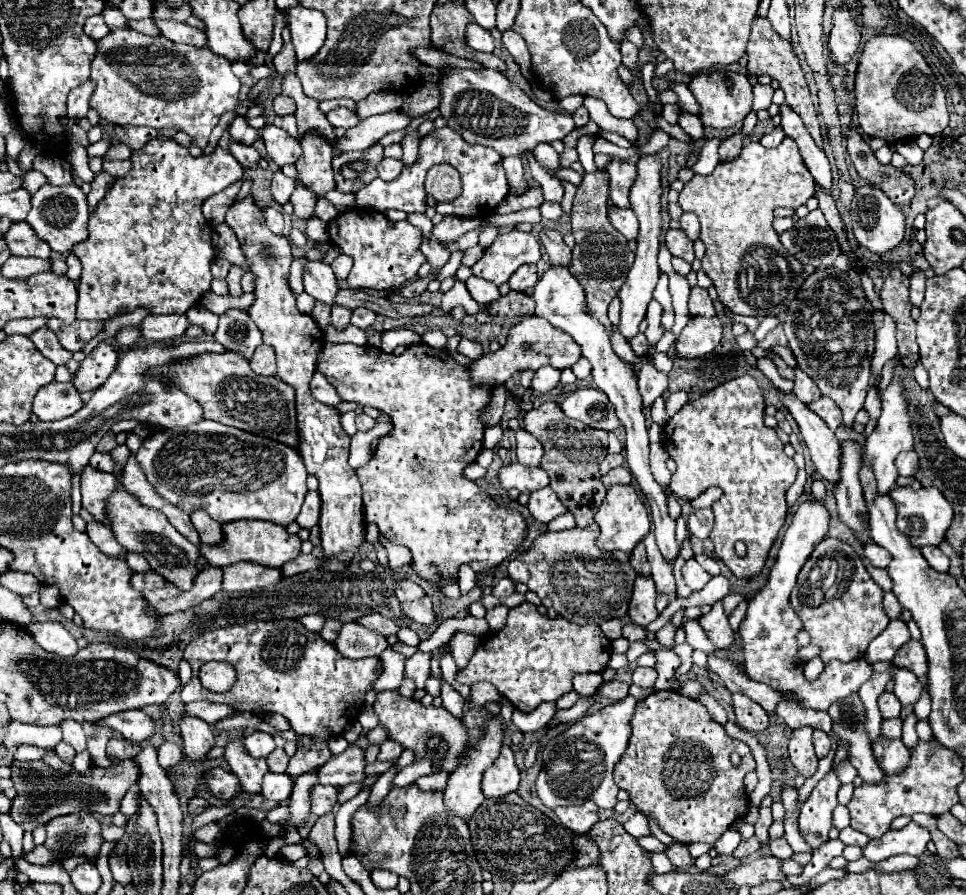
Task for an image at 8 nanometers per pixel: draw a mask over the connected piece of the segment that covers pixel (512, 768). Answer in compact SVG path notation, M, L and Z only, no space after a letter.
M502 746L498 760L484 772L482 792L486 798L502 798L516 792L520 784L520 770L514 762L514 752L510 746Z

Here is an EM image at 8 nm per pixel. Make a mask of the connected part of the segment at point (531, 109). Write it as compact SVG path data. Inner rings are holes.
M444 68L444 72L446 76L440 80L440 112L448 120L448 126L460 132L470 144L490 146L502 156L522 156L526 150L534 150L540 142L564 140L576 130L572 114L538 106L516 84L508 82L496 70L474 72Z

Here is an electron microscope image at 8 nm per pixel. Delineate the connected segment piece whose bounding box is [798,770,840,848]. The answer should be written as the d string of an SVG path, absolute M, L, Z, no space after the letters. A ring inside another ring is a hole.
M830 770L800 808L800 834L812 848L818 848L822 842L828 840L828 832L832 828L832 812L838 806L838 788L840 782L836 778L836 772Z

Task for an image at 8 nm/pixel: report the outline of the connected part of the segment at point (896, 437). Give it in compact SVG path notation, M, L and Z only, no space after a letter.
M894 376L890 386L882 392L882 416L878 418L878 424L876 424L874 432L868 436L866 446L864 446L866 460L874 466L880 494L890 492L890 488L894 486L894 482L898 478L898 472L894 466L896 456L902 450L912 450L912 416L908 414L908 402L902 394L904 394L904 382L900 376Z

